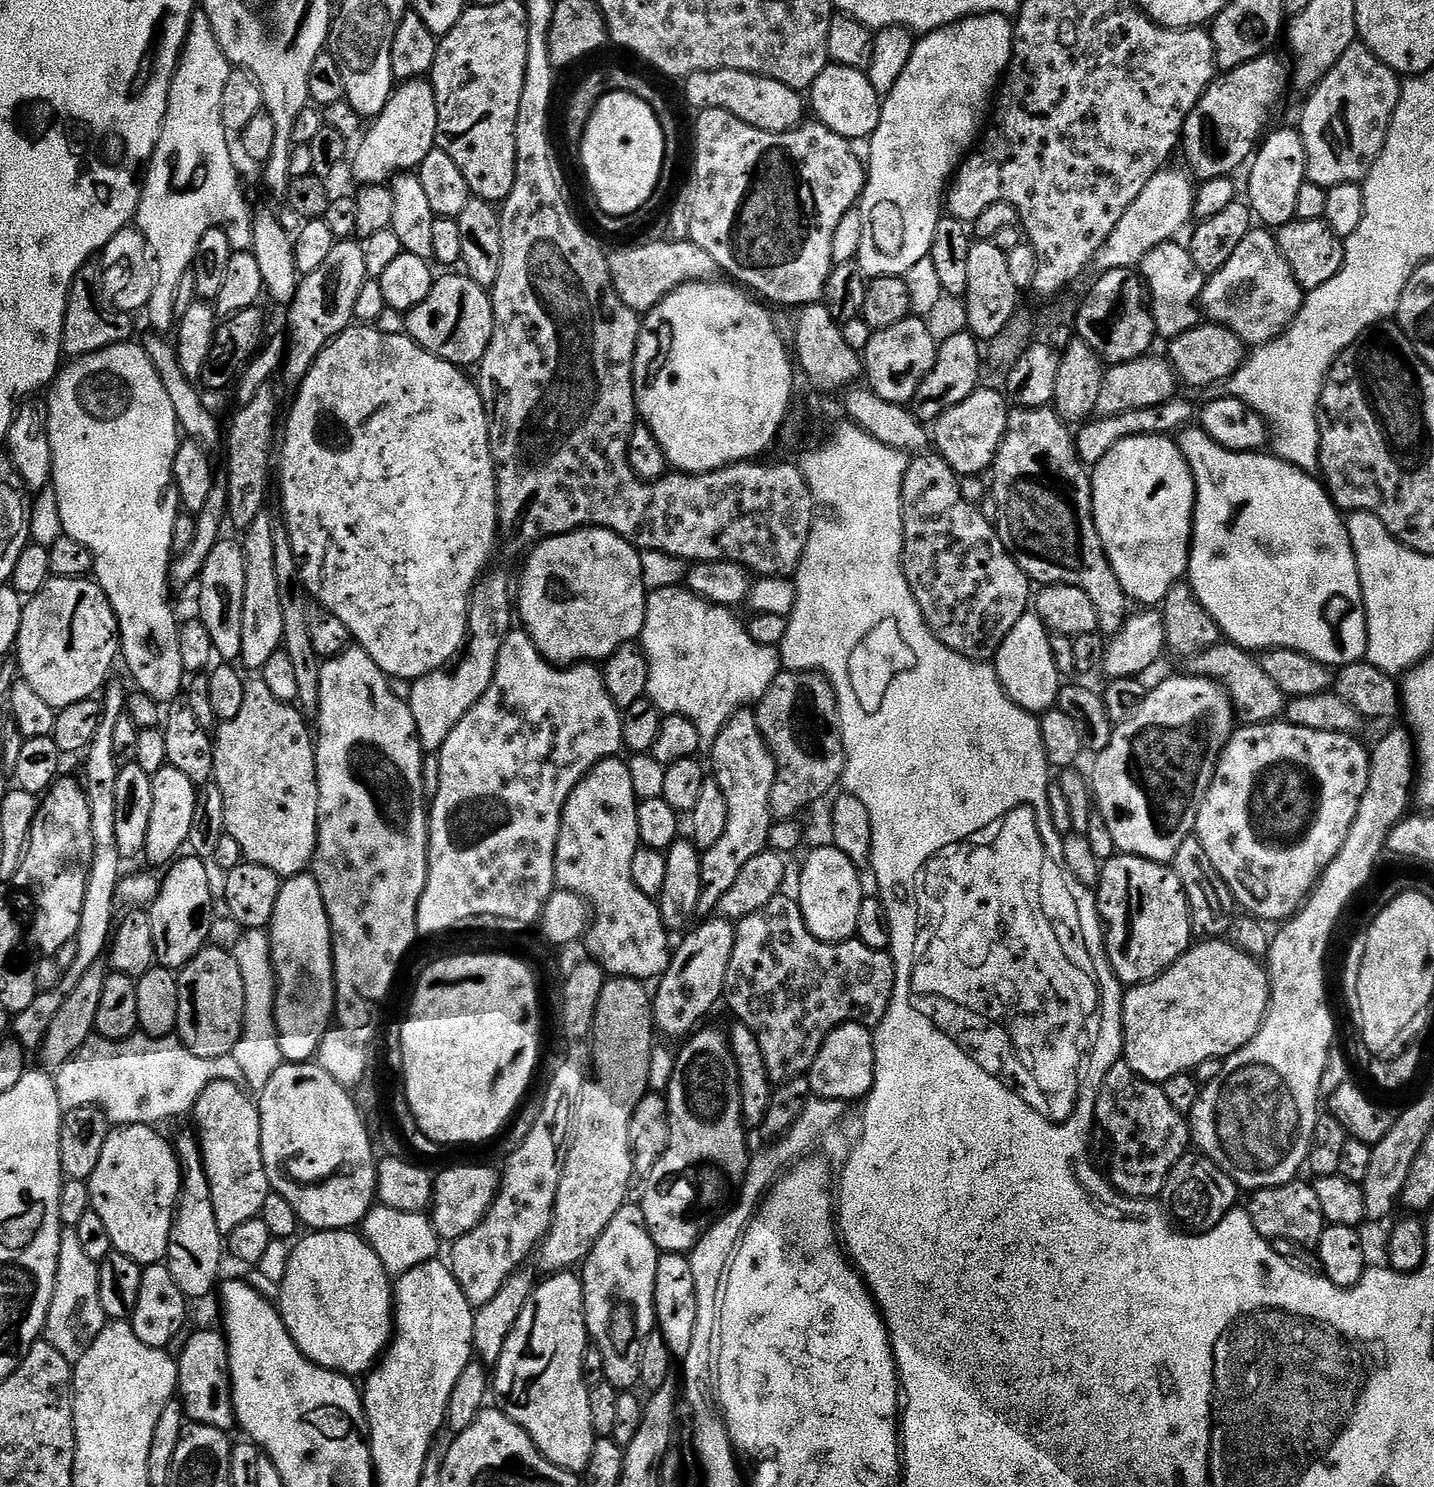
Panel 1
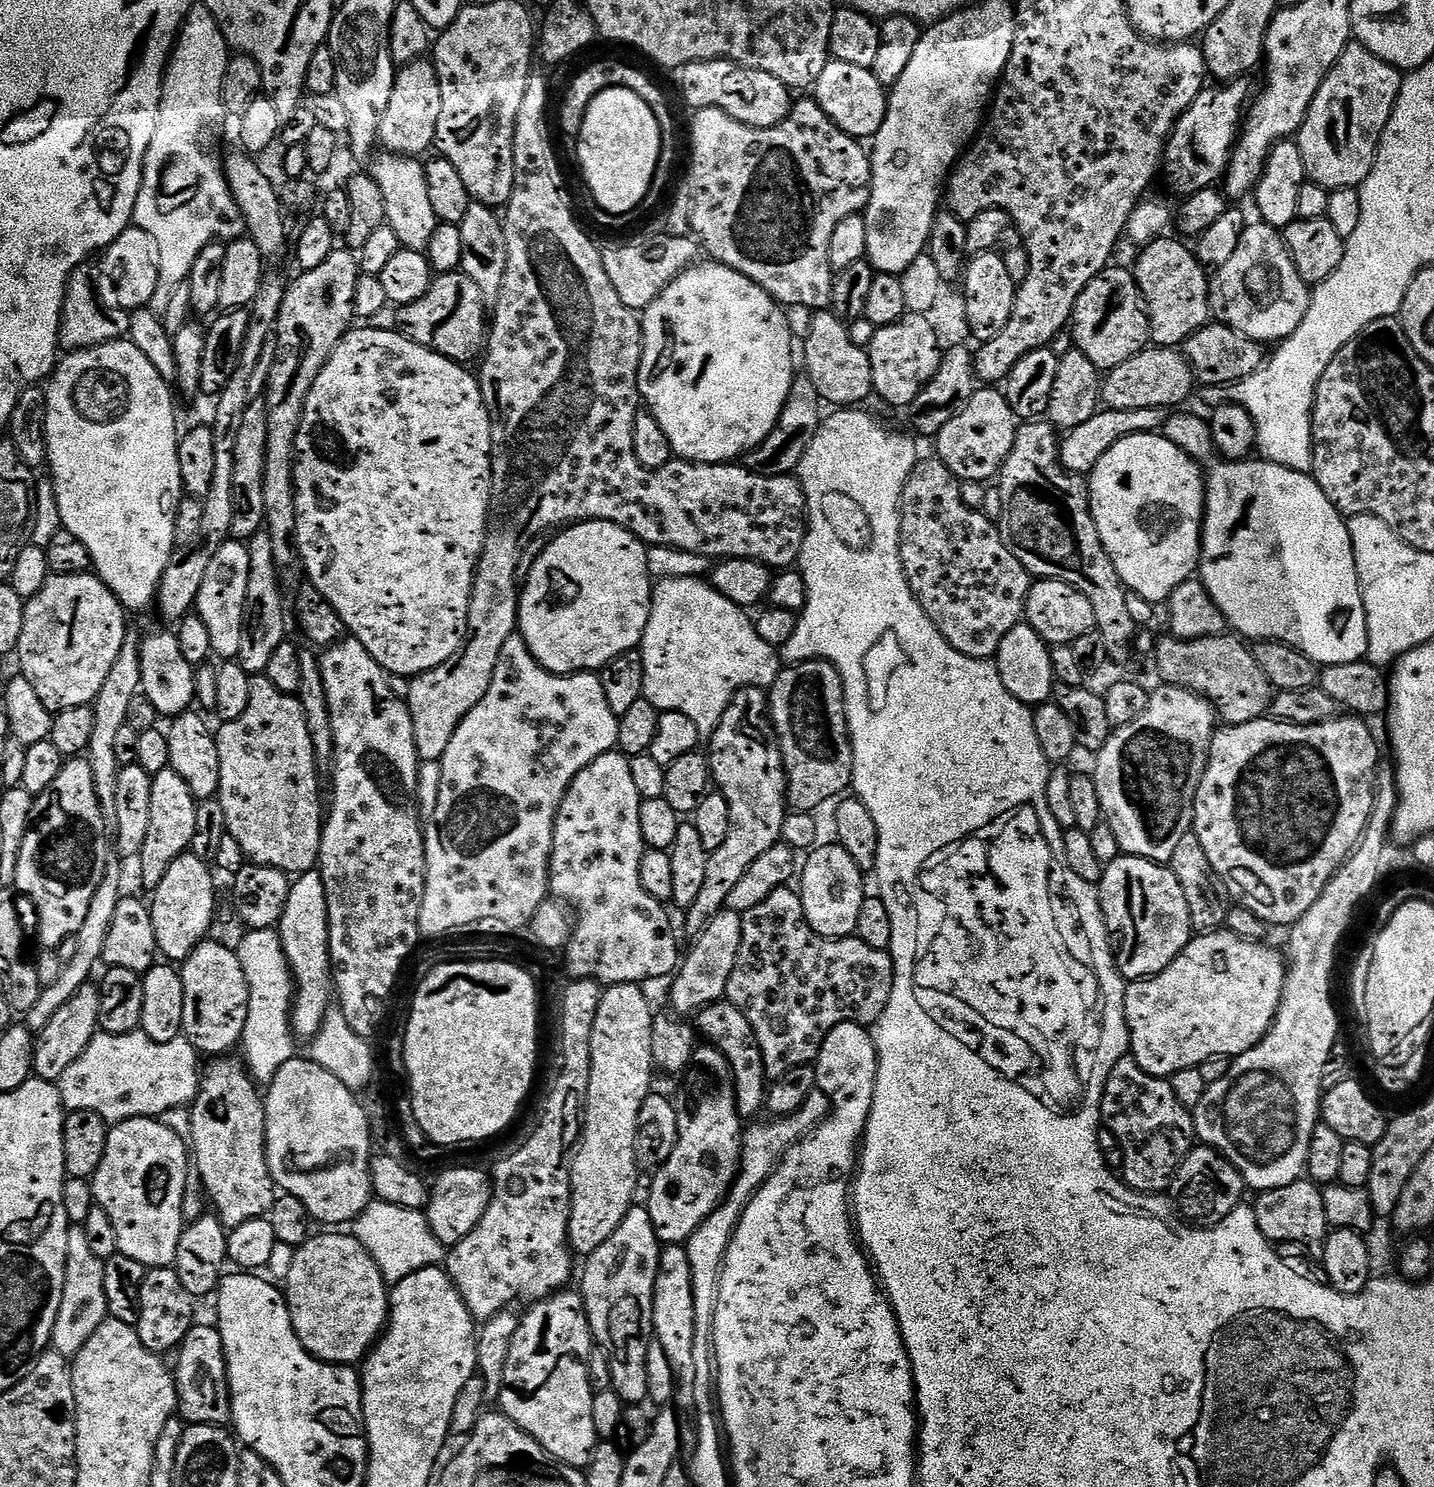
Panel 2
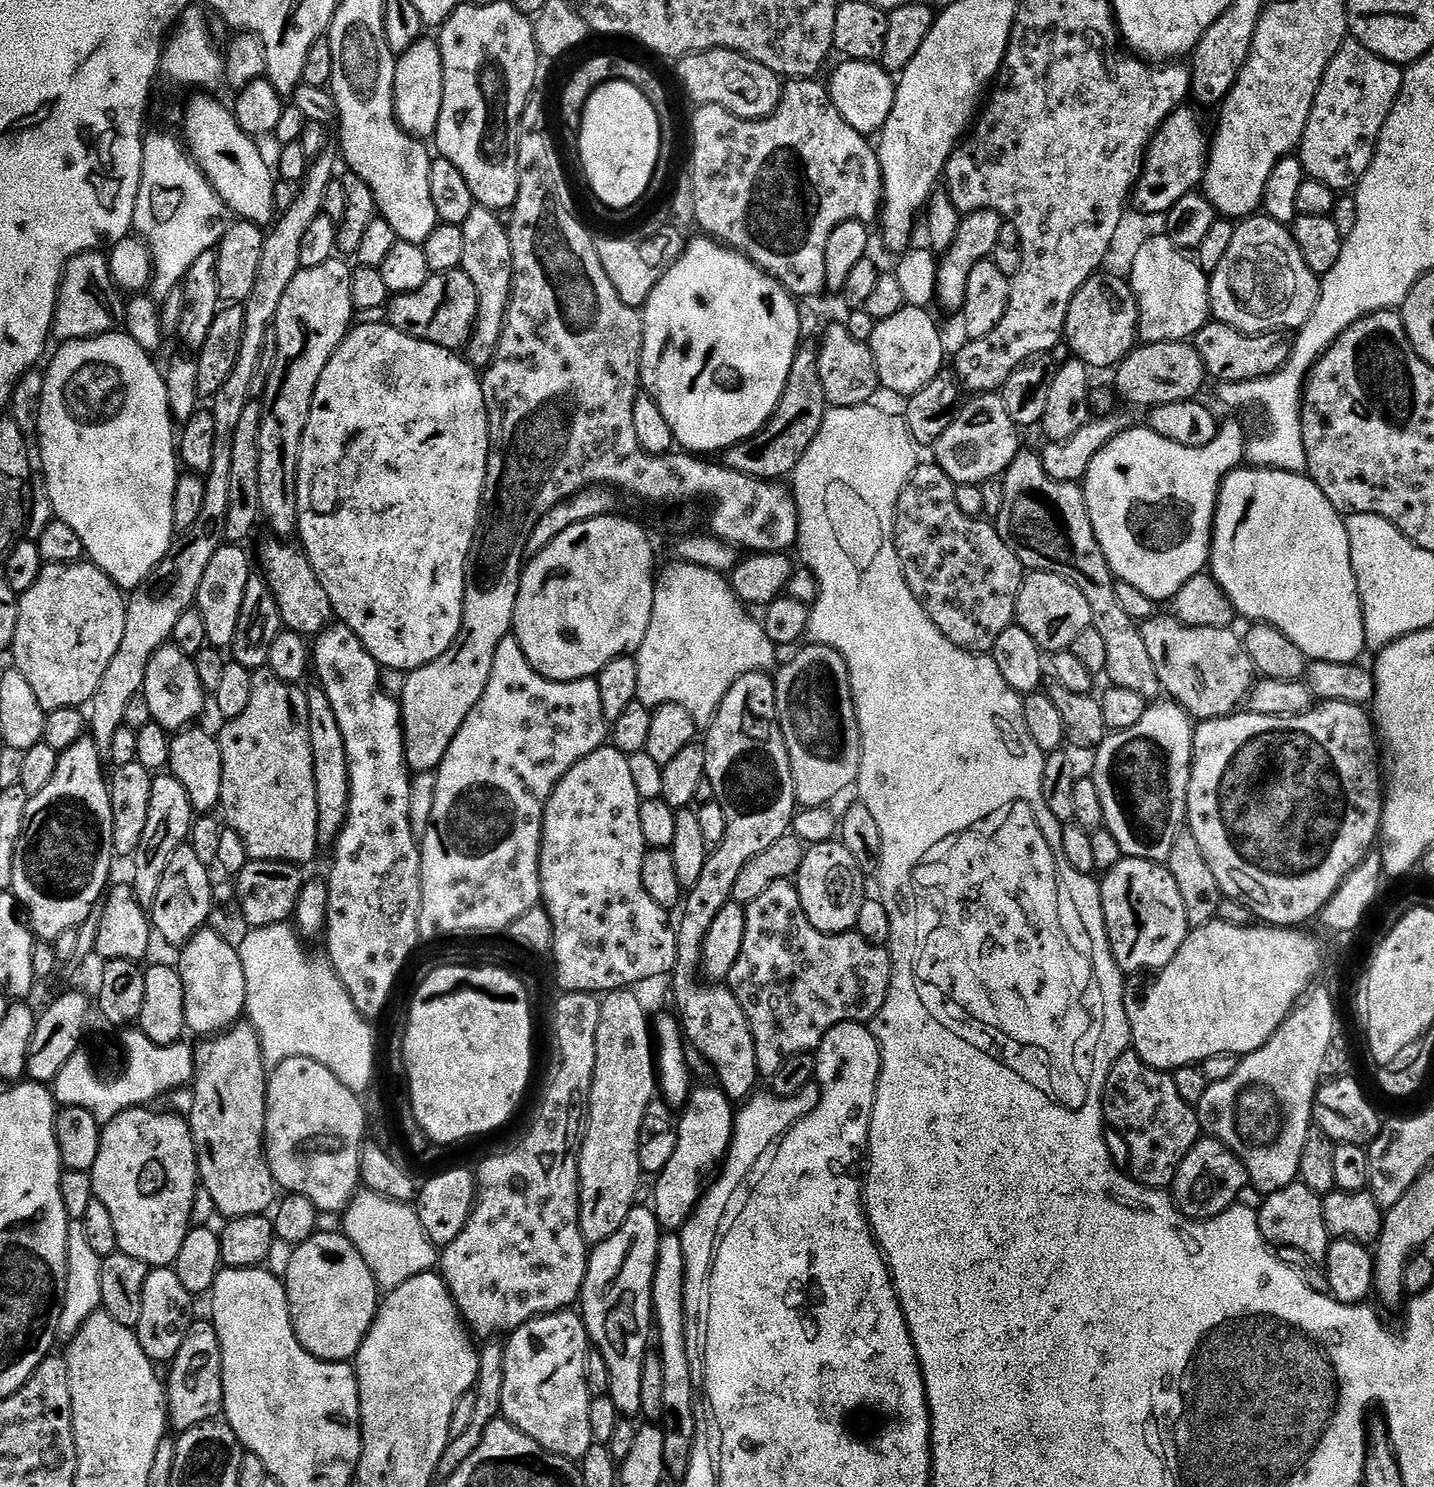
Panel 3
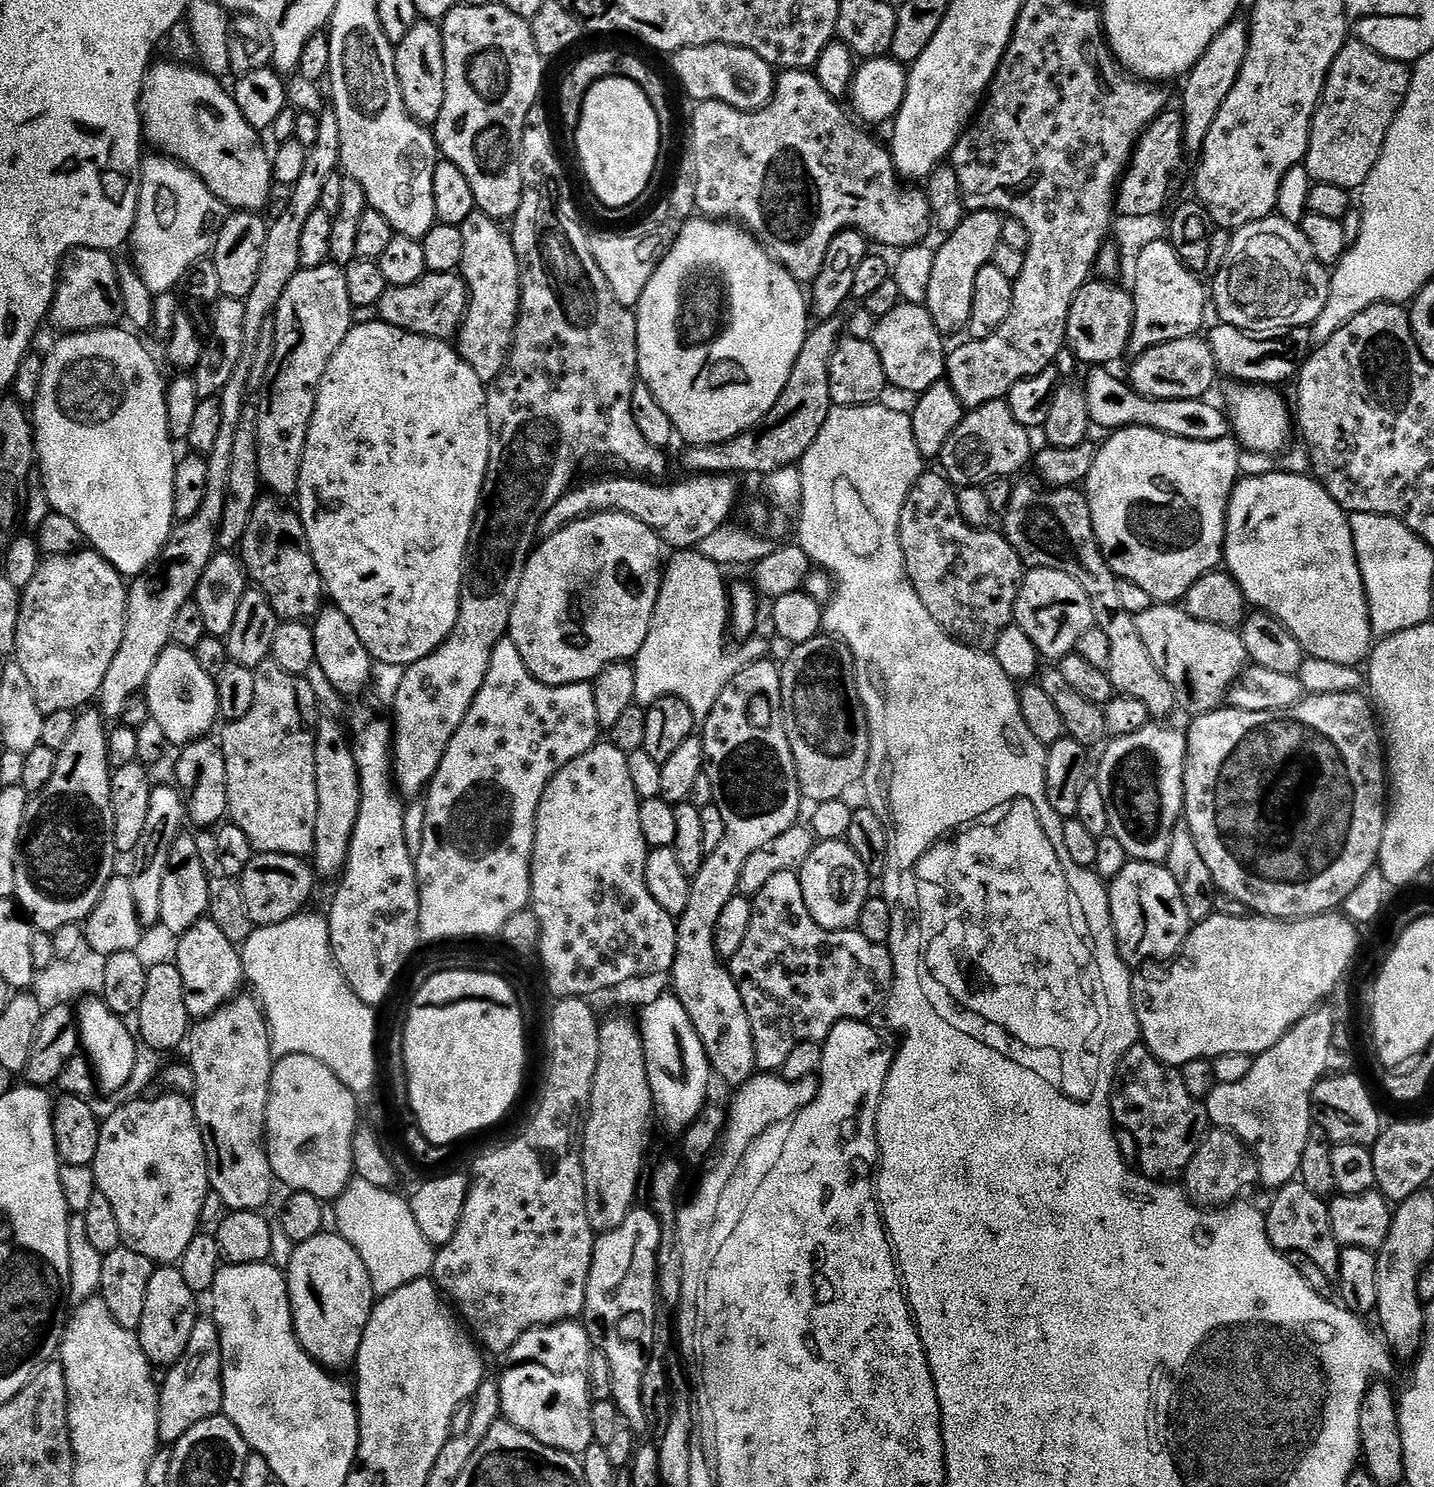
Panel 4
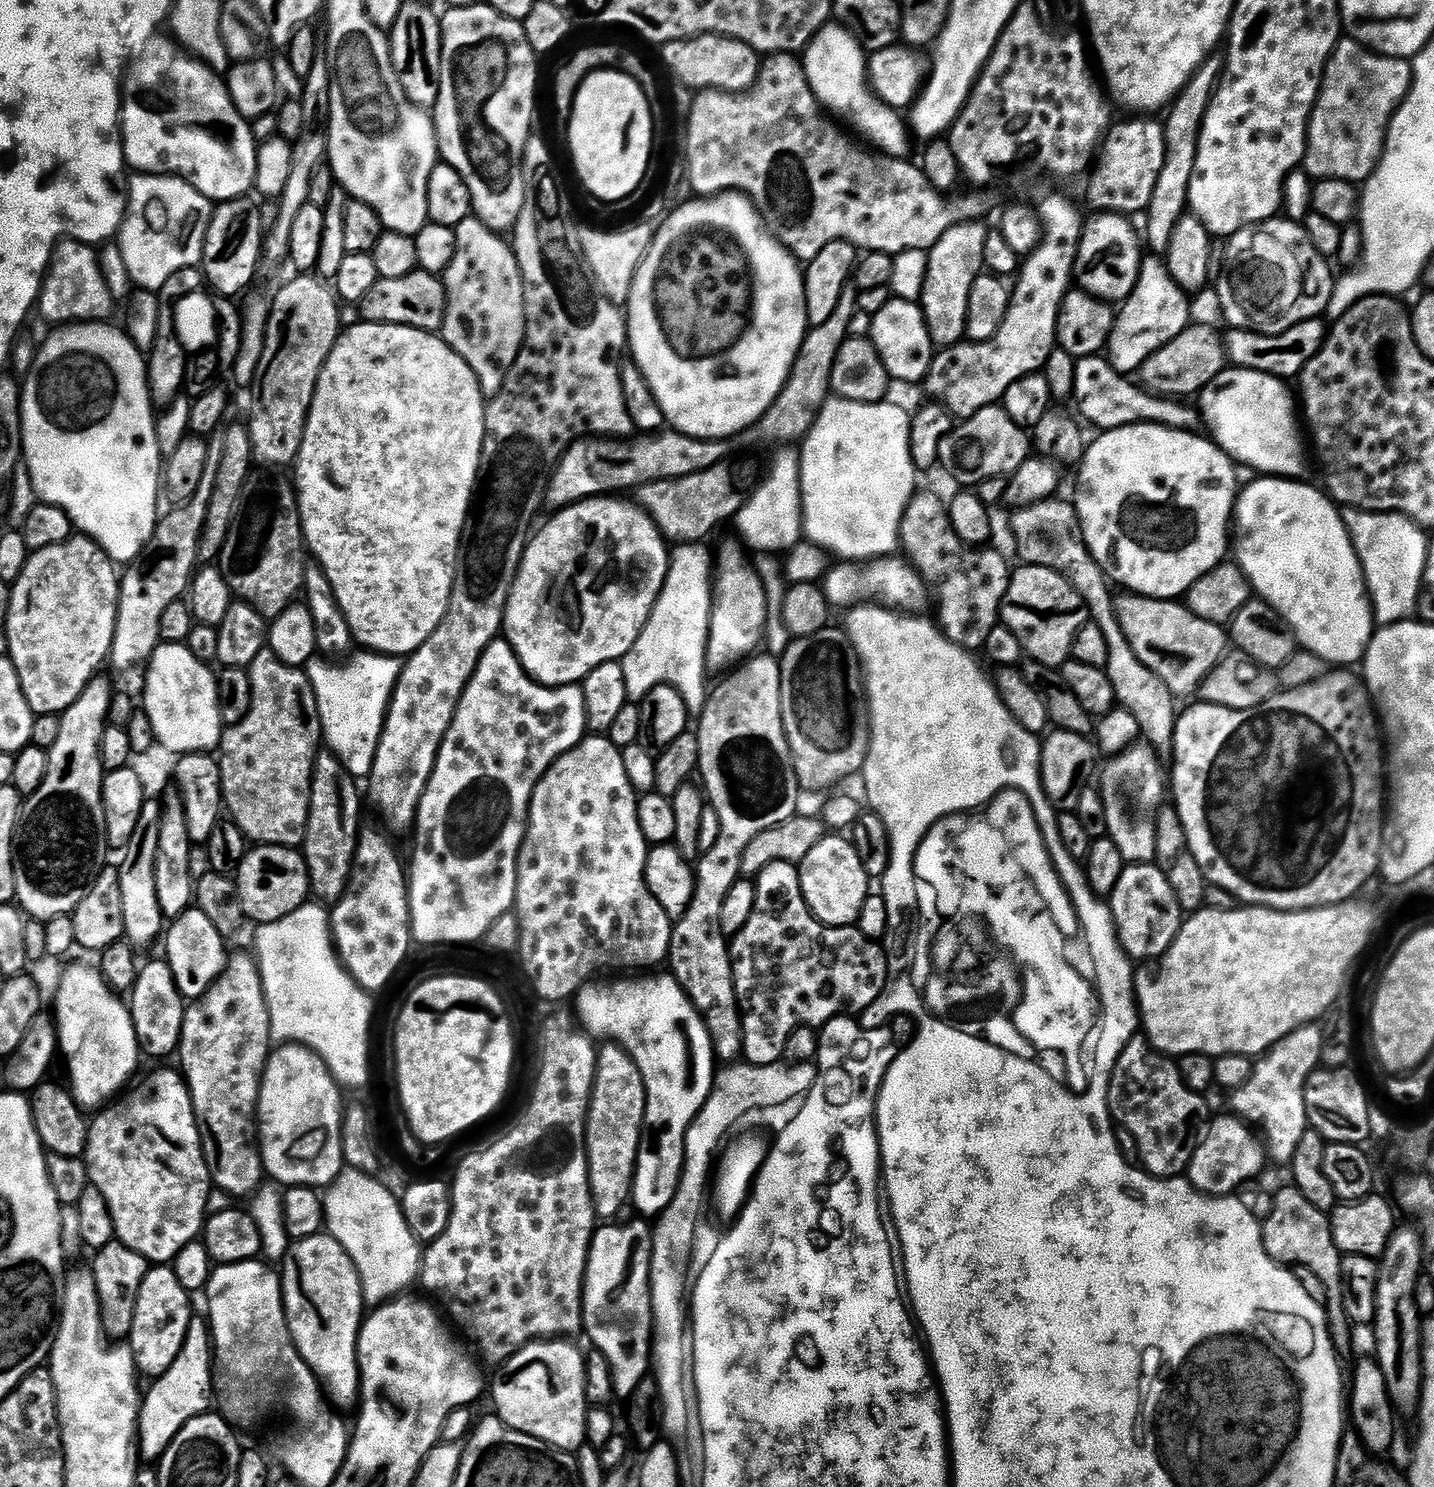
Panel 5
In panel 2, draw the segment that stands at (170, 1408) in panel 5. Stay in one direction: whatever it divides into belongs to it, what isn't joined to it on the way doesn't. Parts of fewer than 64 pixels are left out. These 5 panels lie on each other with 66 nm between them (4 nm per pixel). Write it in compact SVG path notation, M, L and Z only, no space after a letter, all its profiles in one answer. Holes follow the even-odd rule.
M193 1323L186 1338L181 1342L174 1364L176 1408L178 1416L193 1424L214 1424L224 1426L230 1420L228 1398L228 1367L224 1361L224 1347L219 1328L211 1323ZM209 1324L209 1325L208 1325Z

